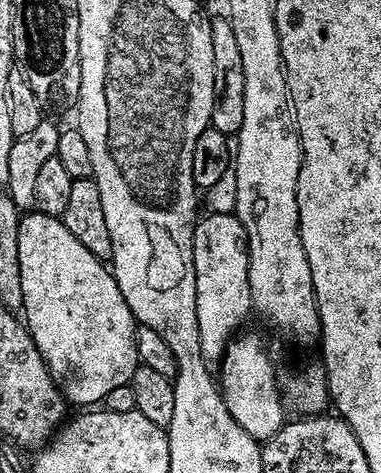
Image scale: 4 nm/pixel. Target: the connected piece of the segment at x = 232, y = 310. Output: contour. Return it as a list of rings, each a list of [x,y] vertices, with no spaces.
[[[205,214],[197,222],[192,238],[198,333],[205,359],[216,361],[223,356],[230,340],[253,314],[248,272],[248,238],[235,214]]]

